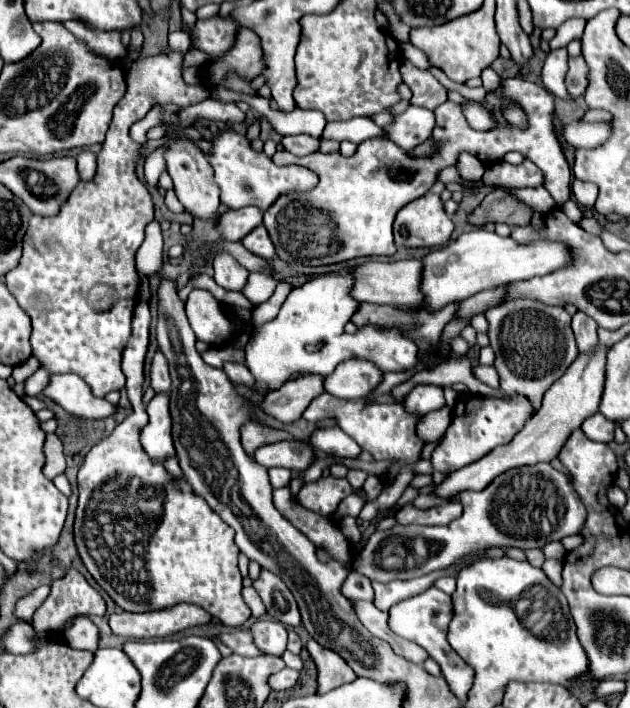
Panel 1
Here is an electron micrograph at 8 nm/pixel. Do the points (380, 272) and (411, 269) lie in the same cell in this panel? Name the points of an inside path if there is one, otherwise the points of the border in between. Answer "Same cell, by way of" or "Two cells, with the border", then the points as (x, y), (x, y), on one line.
Same cell, by way of (396, 269)

